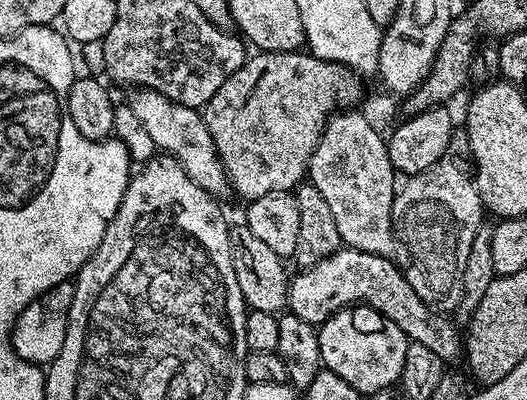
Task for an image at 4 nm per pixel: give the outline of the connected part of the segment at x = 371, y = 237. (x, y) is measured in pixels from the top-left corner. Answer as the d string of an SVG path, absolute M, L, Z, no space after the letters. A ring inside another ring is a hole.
M361 111L342 115L335 115L331 119L326 131L322 133L322 139L318 141L316 150L310 155L309 183L314 184L316 190L328 202L328 207L335 218L336 229L339 231L339 238L345 247L383 256L384 259L391 260L399 266L409 265L410 251L402 245L394 230L392 206L396 195L396 183L394 184L396 173L386 149L383 133L372 130L372 126L368 126L366 117Z

